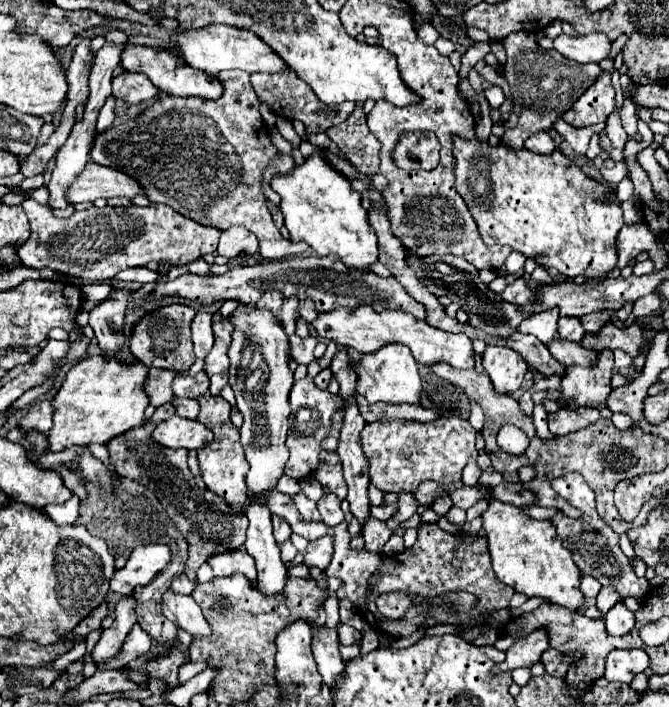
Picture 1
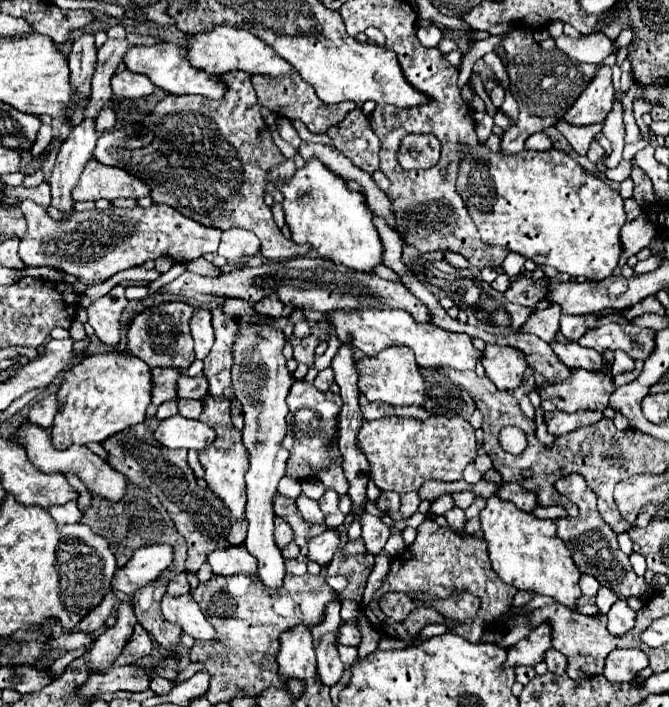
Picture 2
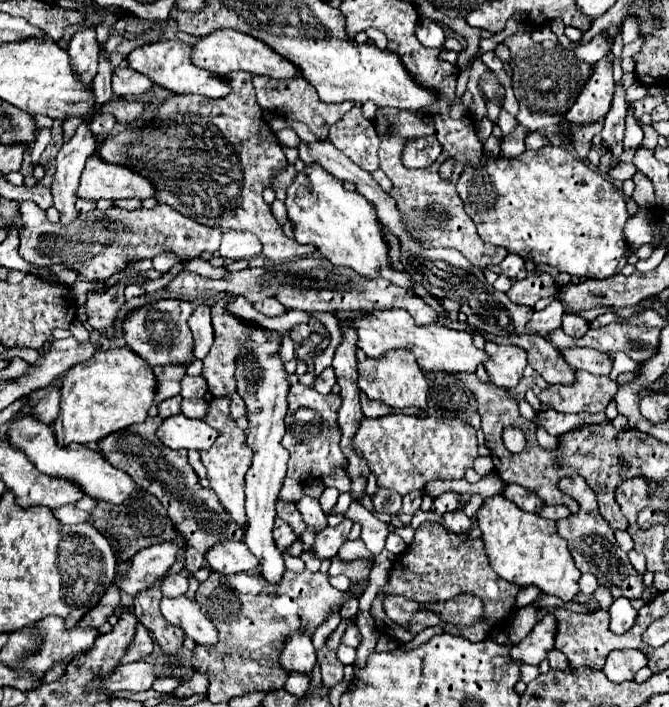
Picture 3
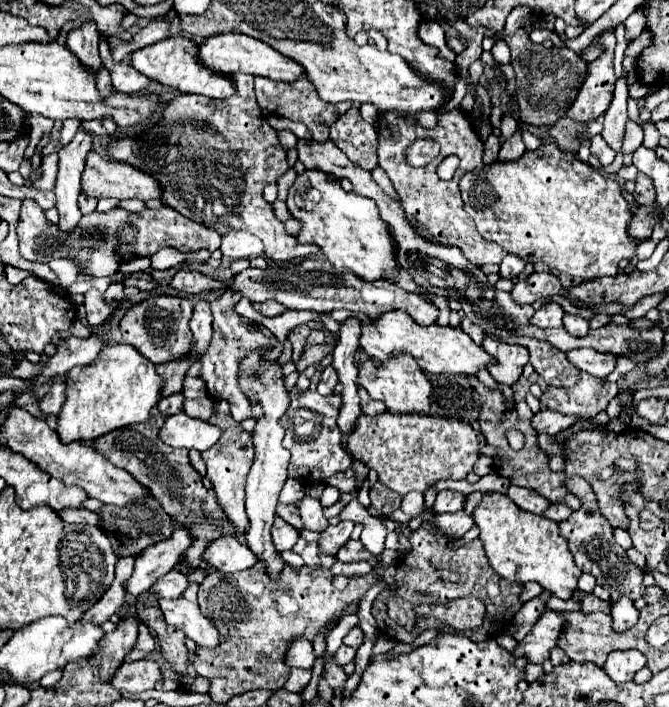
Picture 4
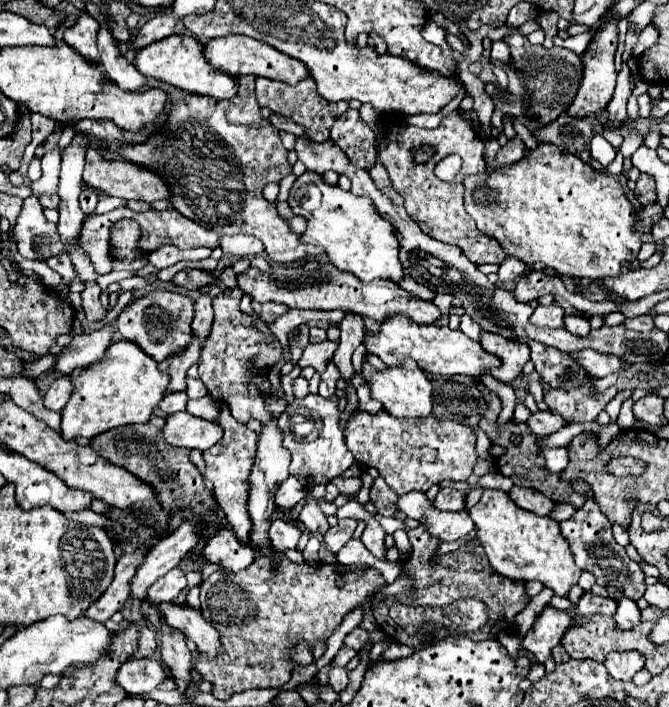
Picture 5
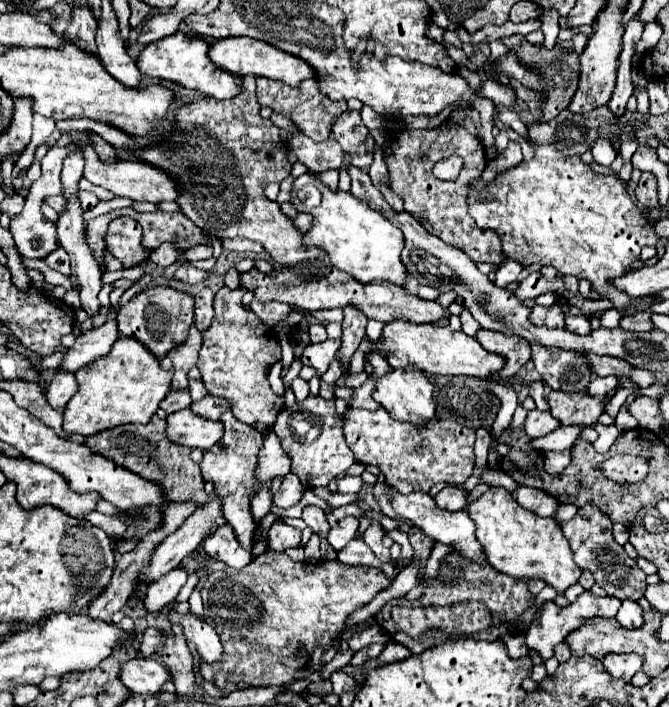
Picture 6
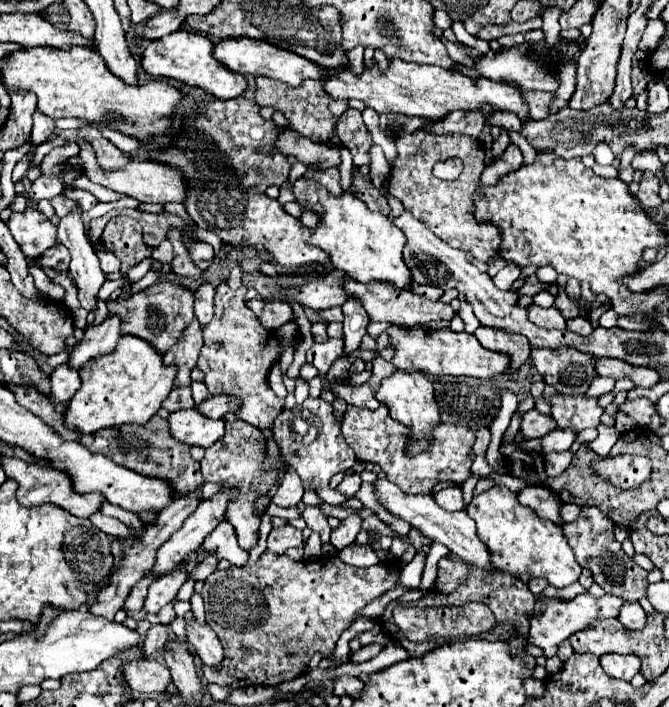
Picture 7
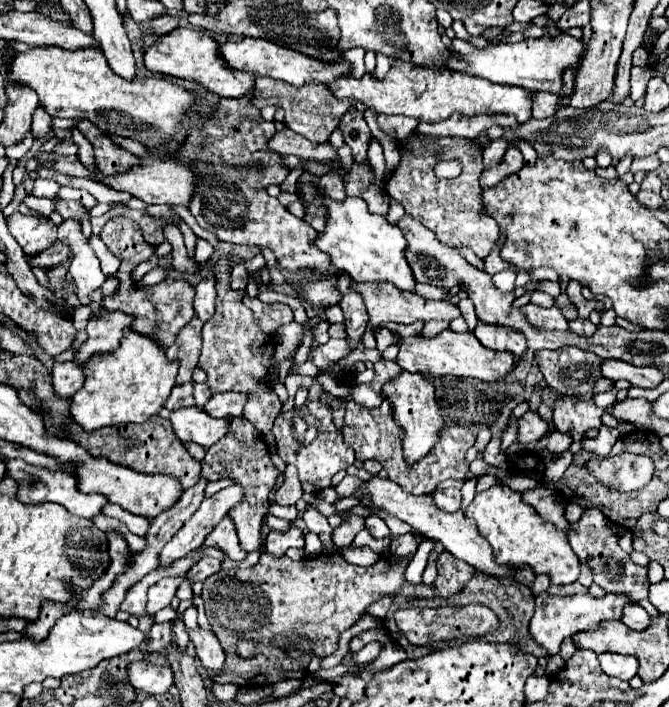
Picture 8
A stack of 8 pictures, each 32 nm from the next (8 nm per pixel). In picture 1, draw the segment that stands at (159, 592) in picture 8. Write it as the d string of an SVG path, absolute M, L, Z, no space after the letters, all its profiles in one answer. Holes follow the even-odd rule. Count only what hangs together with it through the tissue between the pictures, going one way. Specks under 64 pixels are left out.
M180 574L180 576L176 576L176 578L172 580L170 590L172 590L172 592L176 592L176 594L192 594L194 584L186 578L186 574Z

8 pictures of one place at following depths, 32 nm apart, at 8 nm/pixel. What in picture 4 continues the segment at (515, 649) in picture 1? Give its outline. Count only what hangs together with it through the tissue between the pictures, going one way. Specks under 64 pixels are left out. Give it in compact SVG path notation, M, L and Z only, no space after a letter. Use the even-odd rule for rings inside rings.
M546 608L544 614L534 624L532 632L528 632L526 638L518 644L514 656L526 656L528 662L542 664L550 656L550 650L556 646L556 640L564 630L562 626L564 626L562 612L554 612Z

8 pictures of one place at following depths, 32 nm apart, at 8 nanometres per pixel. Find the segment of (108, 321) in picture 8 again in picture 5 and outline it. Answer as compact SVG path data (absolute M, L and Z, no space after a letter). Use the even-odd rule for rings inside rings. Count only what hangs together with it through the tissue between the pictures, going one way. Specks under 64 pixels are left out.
M110 324L94 332L74 334L72 346L62 350L54 370L58 374L70 374L74 368L84 368L100 360L100 356L104 356L104 352L112 344L112 336L114 336L114 328Z

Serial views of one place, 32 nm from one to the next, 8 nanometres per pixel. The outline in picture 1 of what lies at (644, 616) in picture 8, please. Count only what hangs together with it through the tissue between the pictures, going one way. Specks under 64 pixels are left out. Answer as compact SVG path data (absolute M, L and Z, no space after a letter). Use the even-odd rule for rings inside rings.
M616 602L606 614L606 630L612 636L624 636L632 630L634 626L634 612L624 606L624 602Z

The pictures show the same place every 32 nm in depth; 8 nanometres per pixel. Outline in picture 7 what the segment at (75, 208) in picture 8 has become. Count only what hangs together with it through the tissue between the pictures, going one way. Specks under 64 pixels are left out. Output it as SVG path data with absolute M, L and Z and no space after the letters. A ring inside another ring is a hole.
M56 196L56 198L52 198L50 202L52 202L52 206L54 206L54 210L56 210L56 214L58 214L60 218L68 216L68 212L72 212L74 208L78 208L78 204L76 204L74 200L68 200L68 198L64 198L64 196Z

